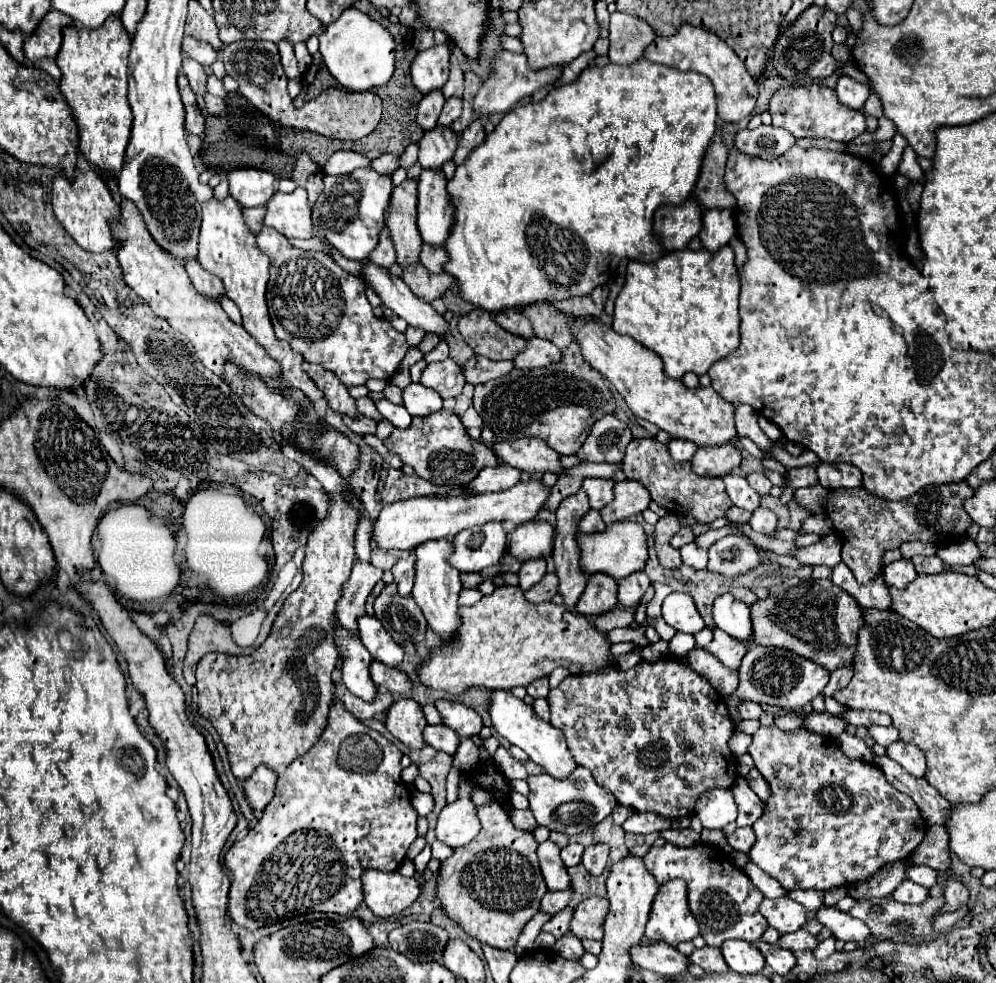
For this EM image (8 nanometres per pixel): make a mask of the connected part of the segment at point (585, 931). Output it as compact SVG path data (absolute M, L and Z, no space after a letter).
M589 897L581 901L571 919L571 933L579 939L603 939L603 919L609 909L605 897Z

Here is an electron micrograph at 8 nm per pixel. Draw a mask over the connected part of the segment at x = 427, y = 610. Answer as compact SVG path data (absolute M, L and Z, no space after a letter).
M433 539L433 541L425 541L421 545L415 547L415 585L411 591L411 597L415 599L415 603L421 607L429 627L443 639L449 641L457 627L461 625L459 615L457 615L457 599L459 599L459 591L461 591L461 573L457 569L453 569L449 565L449 555L453 553L453 539Z

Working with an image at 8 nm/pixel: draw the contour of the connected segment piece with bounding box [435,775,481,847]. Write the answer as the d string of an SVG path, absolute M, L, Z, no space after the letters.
M461 775L459 799L453 805L445 805L439 813L435 827L437 841L449 847L461 847L467 845L481 831L481 823L475 815L475 805L469 799L471 791L473 785L467 781L467 777Z

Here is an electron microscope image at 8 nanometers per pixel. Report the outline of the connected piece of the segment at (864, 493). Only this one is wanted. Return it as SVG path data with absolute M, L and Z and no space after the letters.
M965 481L923 487L909 499L899 501L871 495L865 487L833 489L829 491L825 511L843 537L843 563L855 573L859 583L867 583L883 569L881 557L887 549L897 549L901 543L913 539L943 543L941 539L963 535L971 525L971 519L963 509L963 501L969 495L973 495L973 489Z

